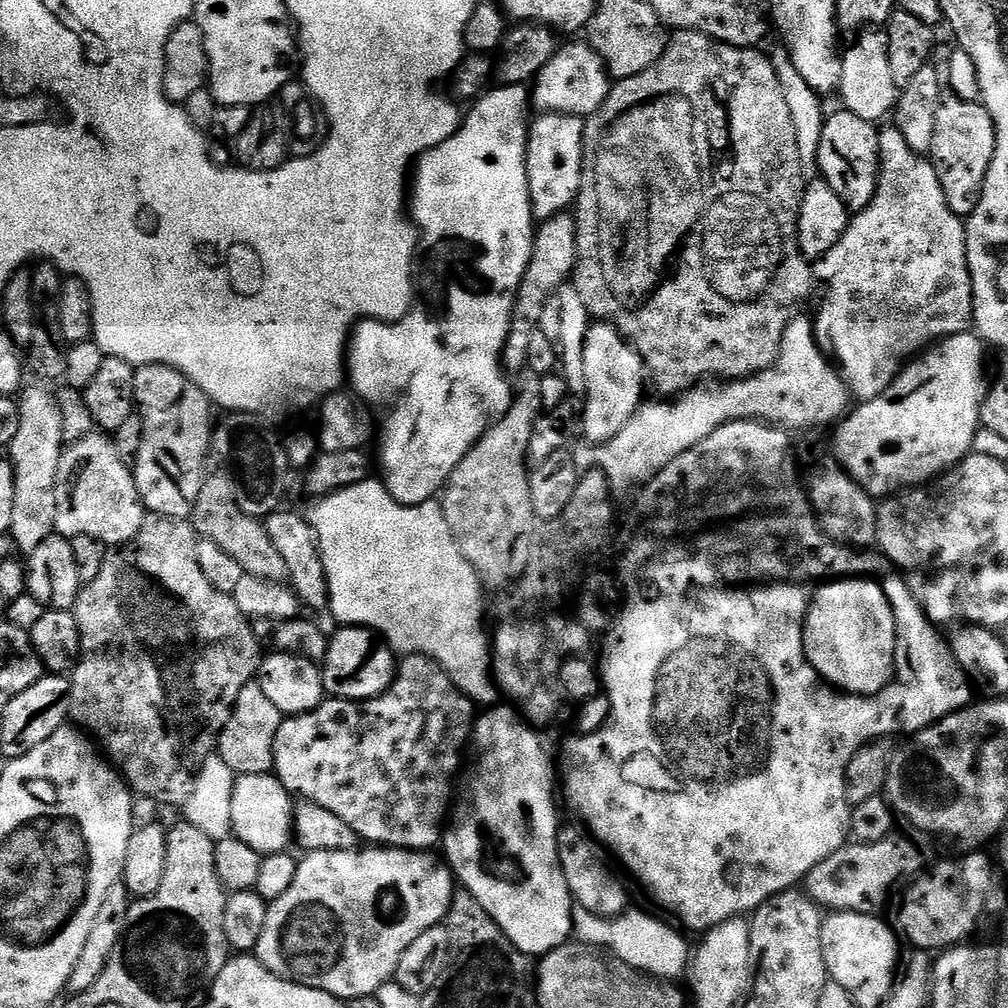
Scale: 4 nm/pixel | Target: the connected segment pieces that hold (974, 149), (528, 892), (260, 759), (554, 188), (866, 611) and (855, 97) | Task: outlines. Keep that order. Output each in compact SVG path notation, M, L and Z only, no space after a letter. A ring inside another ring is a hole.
M953 95L941 99L938 114L934 114L934 142L930 159L933 170L938 174L942 194L946 194L946 202L956 216L967 218L978 206L995 149L994 122L983 103L959 100Z
M492 712L489 716L484 716L481 720L479 717L475 721L470 744L471 747L476 747L476 757L473 758L472 765L468 768L468 777L464 780L464 789L461 792L459 789L458 799L454 804L454 811L447 821L446 831L442 836L442 849L444 848L445 853L443 852L443 855L445 857L452 856L450 867L455 879L459 883L460 880L464 883L461 884L463 891L470 893L474 898L478 898L478 902L484 907L486 914L490 914L490 918L494 918L494 922L498 922L498 926L504 931L508 941L518 951L524 953L525 957L539 958L545 956L550 950L569 943L570 937L574 932L574 901L570 890L566 886L566 874L562 874L558 842L556 841L558 823L556 824L556 804L552 801L552 768L554 772L554 764L553 761L552 764L548 761L548 756L544 753L544 748L540 745L539 738L531 732L533 729L527 723L524 724L519 724L514 717L507 716L504 712Z
M259 682L242 686L242 694L232 707L232 713L220 731L218 755L237 776L266 776L273 771L272 751L274 738L280 729L282 713L270 698L266 698Z
M560 112L540 114L531 121L528 129L528 193L537 221L567 212L575 205L582 170L586 166L584 126L581 117L564 116Z
M853 578L848 583L848 608L844 608L844 600L840 604L832 600L832 608L824 608L823 590L815 592L804 620L804 649L814 670L827 683L837 688L852 688L853 696L877 696L893 678L896 649L876 648L876 644L891 645L895 634L892 603L883 587L872 578ZM824 640L828 640L828 668L824 668Z
M864 30L842 56L842 78L838 96L844 99L843 107L858 118L880 122L883 116L891 117L898 99L898 86L890 70L890 42L884 30Z

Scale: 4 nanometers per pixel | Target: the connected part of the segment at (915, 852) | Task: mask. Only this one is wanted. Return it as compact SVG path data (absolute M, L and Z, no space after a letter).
M893 834L882 838L882 842L873 844L858 844L855 842L845 843L844 847L838 849L830 858L818 862L814 870L802 881L803 891L815 902L816 907L828 912L857 912L867 916L880 916L883 908L888 904L888 891L899 882L903 876L915 877L923 873L924 852L908 836Z

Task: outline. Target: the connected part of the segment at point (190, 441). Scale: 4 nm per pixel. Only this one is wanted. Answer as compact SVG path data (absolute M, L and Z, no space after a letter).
M145 364L136 368L136 406L135 411L138 413L144 433L142 434L142 446L134 461L134 475L136 477L136 489L140 495L140 503L153 516L173 516L179 520L191 517L194 510L194 502L198 498L198 490L202 490L202 482L206 475L206 467L208 456L210 460L210 449L212 446L212 433L214 431L214 419L212 420L212 412L214 413L214 405L208 399L208 393L199 384L195 384L193 380L188 380L182 375L177 368L171 368L165 364Z

